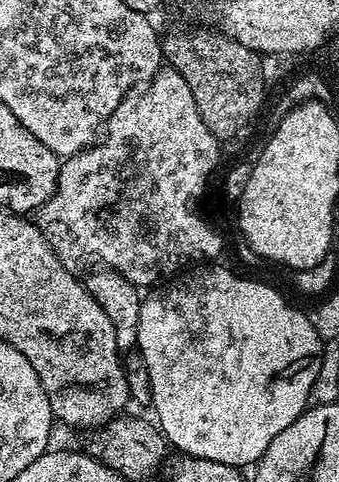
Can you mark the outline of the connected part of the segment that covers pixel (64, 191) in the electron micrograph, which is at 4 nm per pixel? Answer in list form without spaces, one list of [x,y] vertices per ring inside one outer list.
[[[160,67],[137,95],[120,102],[118,109],[106,121],[104,135],[101,139],[91,144],[86,151],[77,152],[75,156],[65,157],[61,161],[58,169],[58,189],[54,191],[52,198],[48,198],[48,202],[44,202],[44,206],[38,209],[36,223],[38,229],[44,234],[48,246],[52,246],[56,258],[60,258],[64,267],[78,270],[81,264],[86,264],[89,260],[103,260],[101,263],[105,267],[111,268],[113,272],[119,272],[124,278],[128,278],[128,282],[135,284],[139,290],[146,290],[183,270],[189,269],[191,266],[217,261],[214,259],[222,252],[221,234],[202,217],[202,212],[198,209],[198,203],[201,202],[202,195],[206,192],[206,183],[209,182],[210,175],[213,174],[214,167],[218,164],[220,141],[214,137],[212,130],[208,130],[208,126],[204,126],[204,122],[196,110],[196,98],[192,98],[192,90],[188,90],[188,82],[184,82],[184,78],[180,78],[180,74],[174,68]]]

